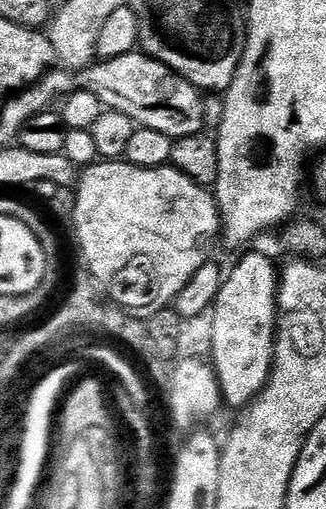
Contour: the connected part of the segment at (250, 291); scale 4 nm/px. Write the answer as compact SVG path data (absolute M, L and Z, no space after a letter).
M245 254L237 262L233 271L224 275L221 291L213 301L211 319L213 327L209 330L209 342L213 345L211 365L221 386L221 396L226 403L236 408L244 408L261 393L273 370L273 339L277 324L277 288L279 270L265 254Z

